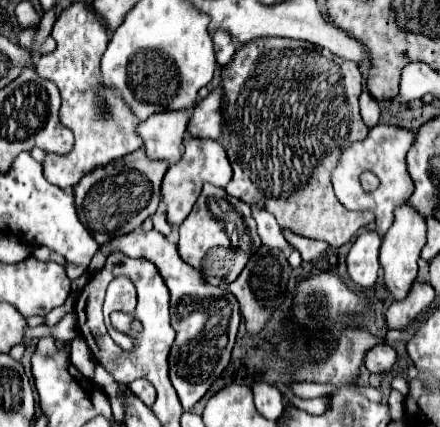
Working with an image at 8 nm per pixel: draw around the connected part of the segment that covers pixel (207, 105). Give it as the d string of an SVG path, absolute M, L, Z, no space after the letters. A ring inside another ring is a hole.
M217 87L207 95L207 99L197 103L187 127L193 137L221 137L221 99L221 87Z

